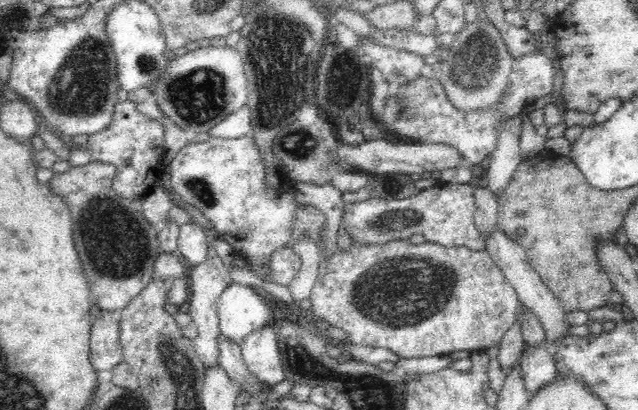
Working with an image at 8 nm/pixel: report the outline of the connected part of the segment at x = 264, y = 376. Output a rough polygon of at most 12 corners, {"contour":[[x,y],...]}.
{"contour":[[276,323],[239,345],[246,369],[273,386],[285,380]]}

